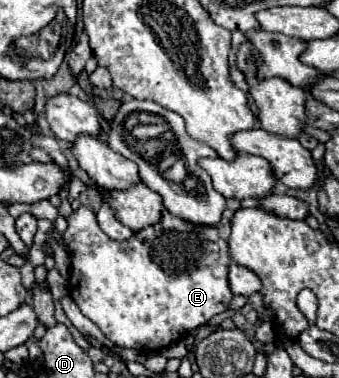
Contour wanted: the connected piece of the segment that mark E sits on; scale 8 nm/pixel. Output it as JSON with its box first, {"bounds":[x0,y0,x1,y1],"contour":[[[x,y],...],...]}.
{"bounds":[61,206,233,352],"contour":[[[81,206],[71,214],[61,240],[71,248],[69,296],[75,300],[83,316],[95,322],[101,332],[121,348],[135,348],[141,352],[165,348],[189,330],[205,324],[215,314],[225,312],[233,300],[227,276],[231,256],[217,226],[199,226],[163,210],[157,224],[137,230],[129,240],[117,242],[99,228],[95,214],[87,206]]]}

